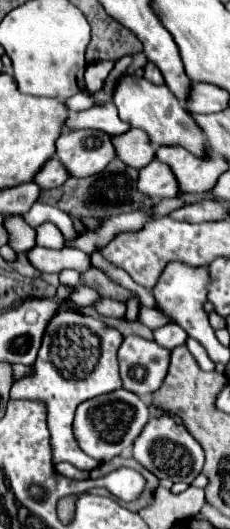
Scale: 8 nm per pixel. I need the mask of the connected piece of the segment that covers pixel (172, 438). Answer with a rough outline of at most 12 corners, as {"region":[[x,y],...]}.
{"region":[[150,418],[134,458],[158,478],[190,484],[204,450],[172,418]]}

